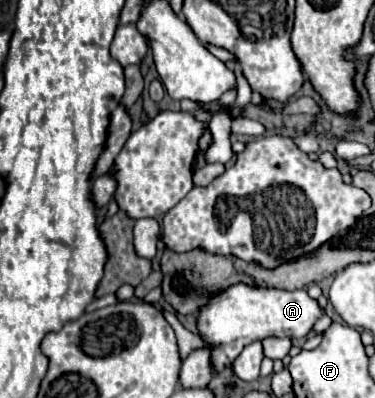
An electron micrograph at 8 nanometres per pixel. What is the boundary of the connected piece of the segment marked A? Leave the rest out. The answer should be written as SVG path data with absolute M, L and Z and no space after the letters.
M235 285L227 291L215 295L209 305L199 311L199 331L201 335L215 345L211 349L211 363L215 371L221 371L241 353L241 349L253 341L261 341L271 335L289 337L289 339L305 339L317 319L325 311L319 307L315 299L307 295L305 289L297 291L281 291L281 289L261 289L249 285Z

